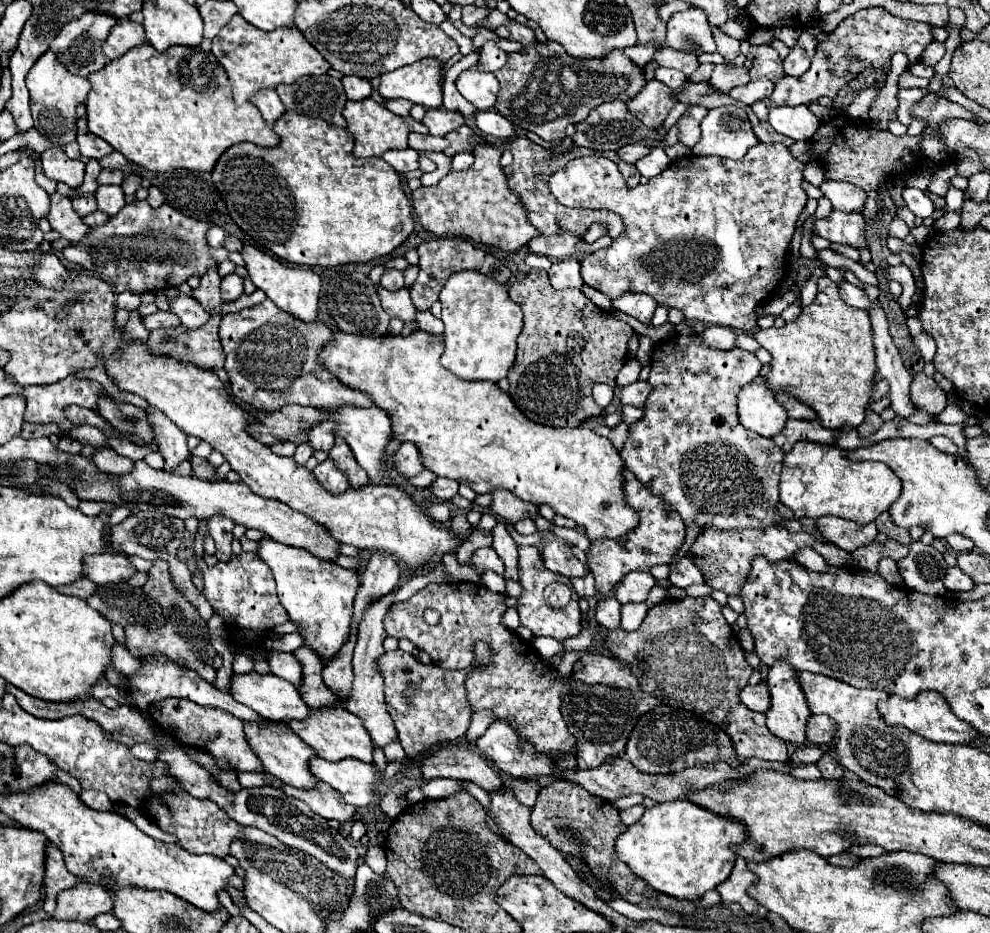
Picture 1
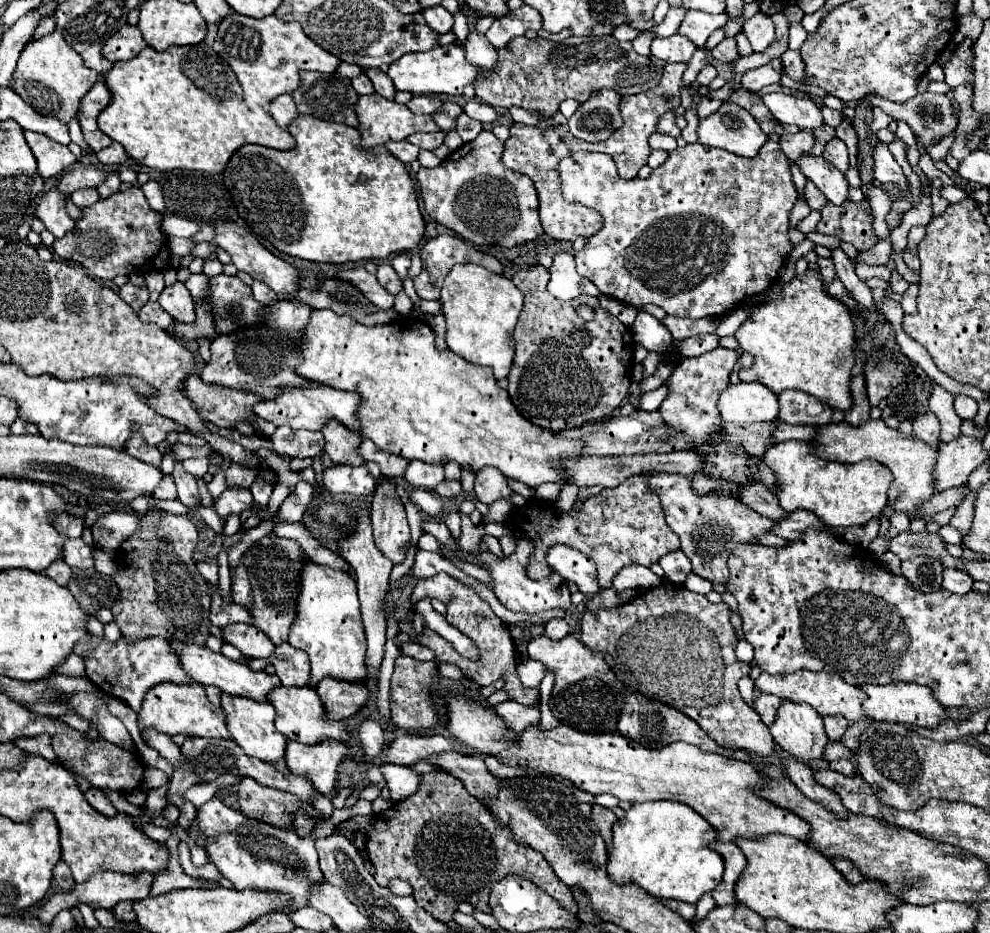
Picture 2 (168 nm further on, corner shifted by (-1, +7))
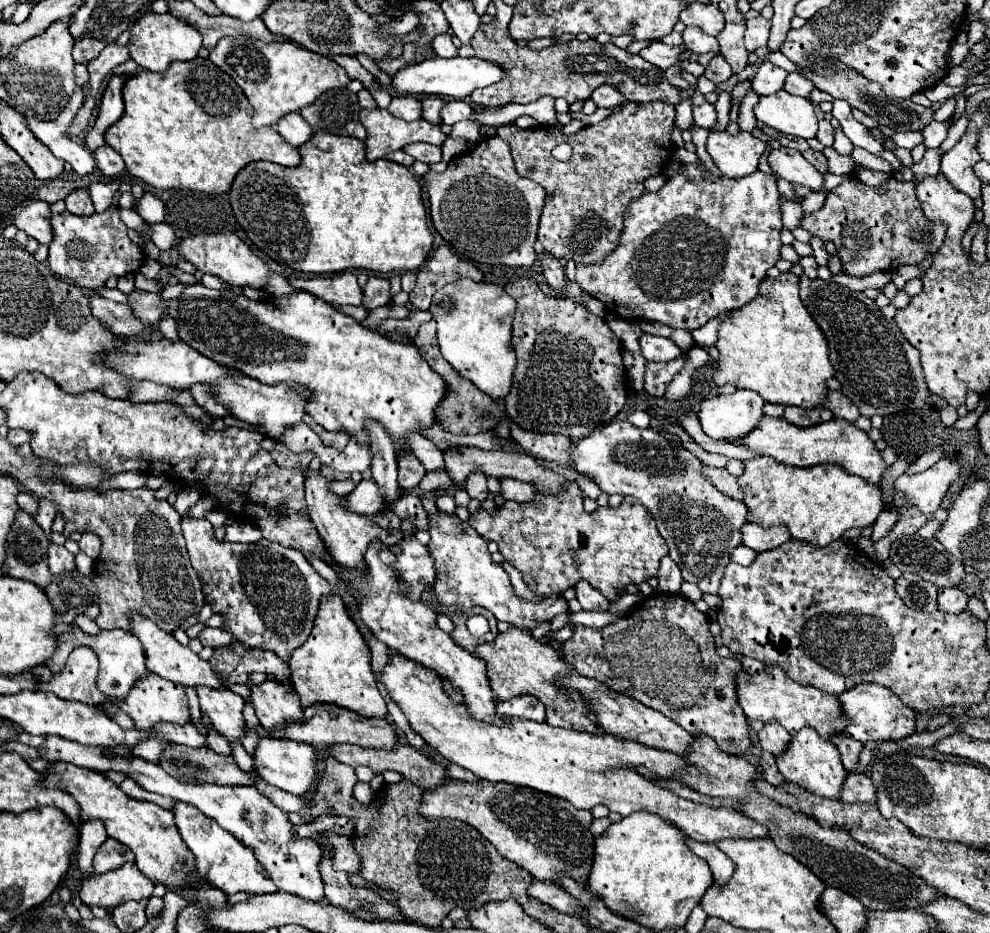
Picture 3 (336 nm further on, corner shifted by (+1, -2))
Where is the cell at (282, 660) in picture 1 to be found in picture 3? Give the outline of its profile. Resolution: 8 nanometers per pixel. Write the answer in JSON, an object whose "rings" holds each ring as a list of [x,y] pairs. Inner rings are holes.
{"rings":[[[204,628],[204,630],[198,634],[198,640],[200,640],[204,646],[210,646],[210,648],[230,646],[232,642],[236,642],[236,638],[234,638],[230,632],[222,632],[222,628]]]}

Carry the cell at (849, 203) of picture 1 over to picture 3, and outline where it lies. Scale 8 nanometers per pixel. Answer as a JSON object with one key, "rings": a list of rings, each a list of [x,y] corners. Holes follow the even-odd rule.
{"rings":[[[792,148],[770,150],[768,164],[772,168],[772,174],[776,174],[788,182],[804,184],[812,190],[820,190],[824,184],[824,176],[820,172],[816,172],[816,168],[812,168],[812,164],[808,164],[804,160],[804,156],[800,156],[800,152],[792,150]]]}

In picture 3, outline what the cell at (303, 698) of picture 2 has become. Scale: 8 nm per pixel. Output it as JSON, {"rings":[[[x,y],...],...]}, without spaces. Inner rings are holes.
{"rings":[[[276,680],[254,684],[248,704],[254,706],[260,724],[270,732],[276,728],[284,728],[286,722],[300,720],[300,714],[304,712],[300,708],[300,698],[296,696],[296,692]]]}

